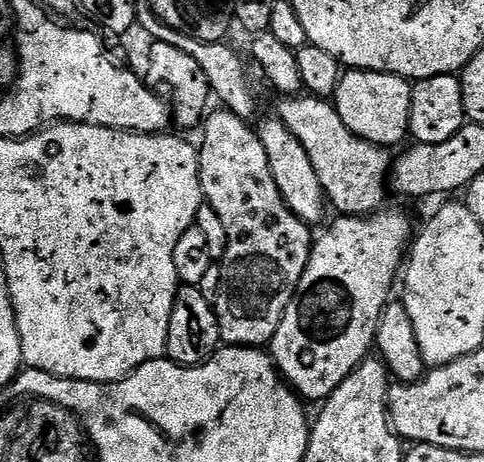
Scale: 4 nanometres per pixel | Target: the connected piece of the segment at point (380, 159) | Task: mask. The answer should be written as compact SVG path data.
M297 94L279 102L281 103L278 109L280 120L288 127L290 134L294 134L294 138L298 138L302 146L306 146L306 154L310 154L310 162L314 162L314 174L318 174L318 182L322 186L327 203L331 207L333 204L340 216L370 216L381 211L385 207L384 188L386 192L386 181L390 176L389 149L355 136L337 114L335 103L327 99L311 94Z

